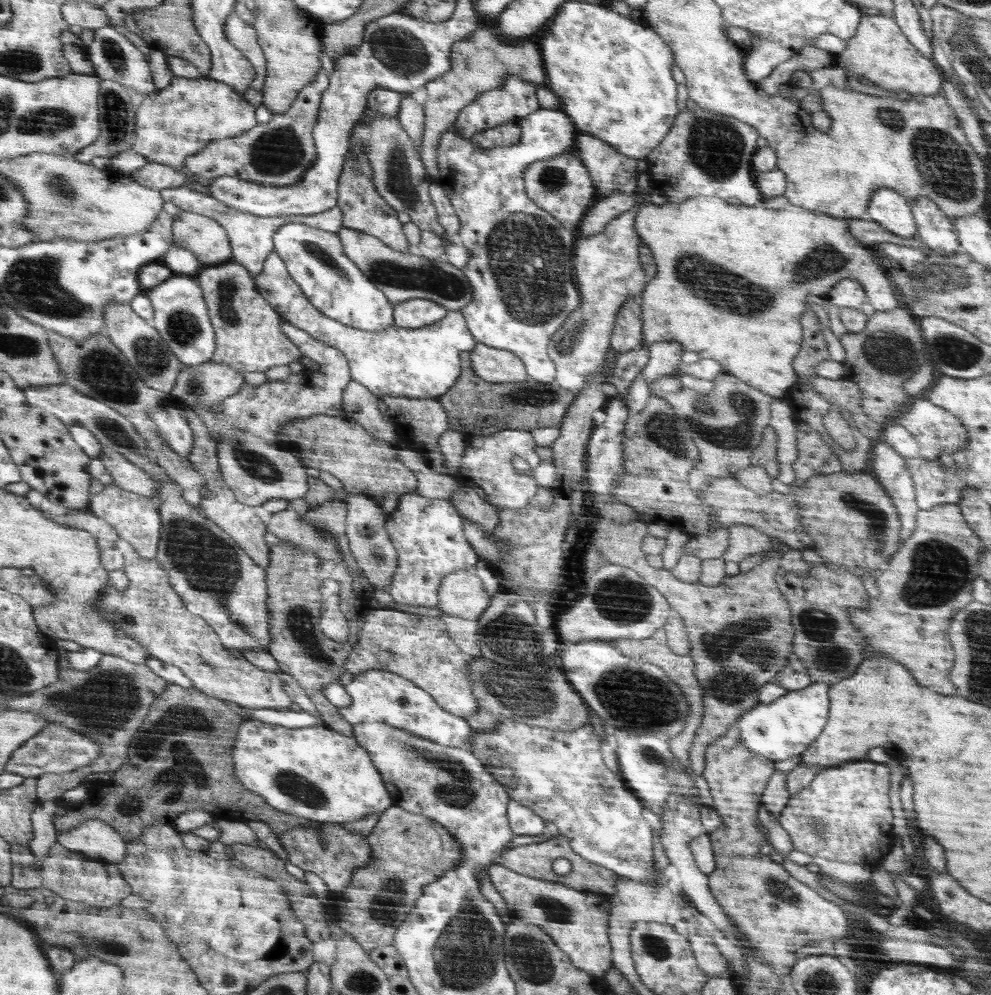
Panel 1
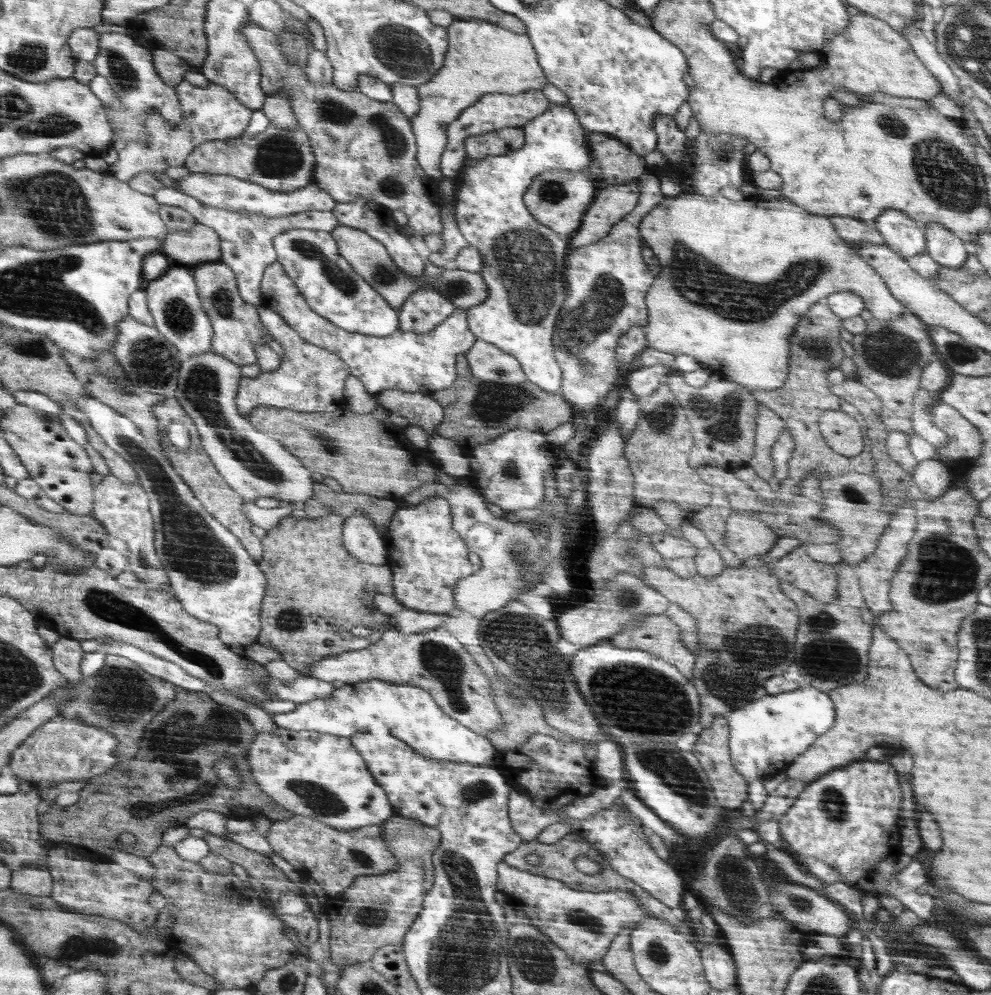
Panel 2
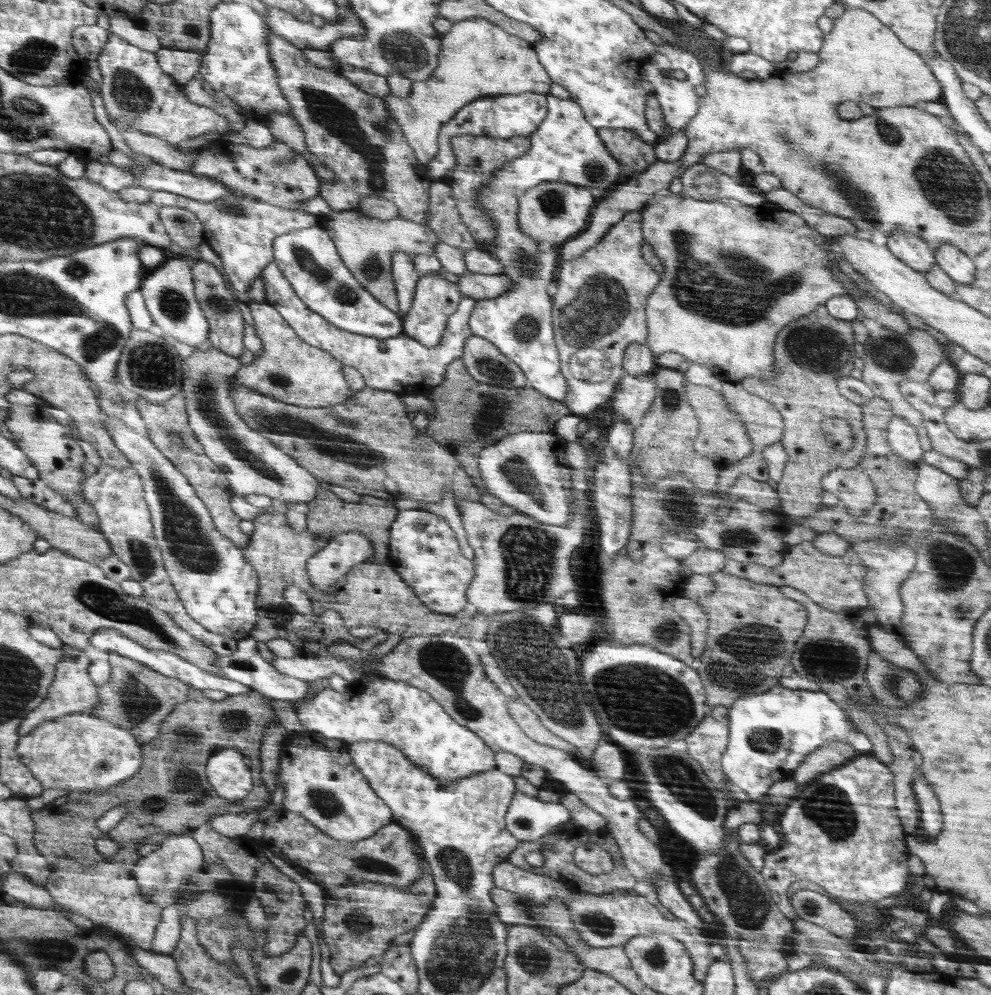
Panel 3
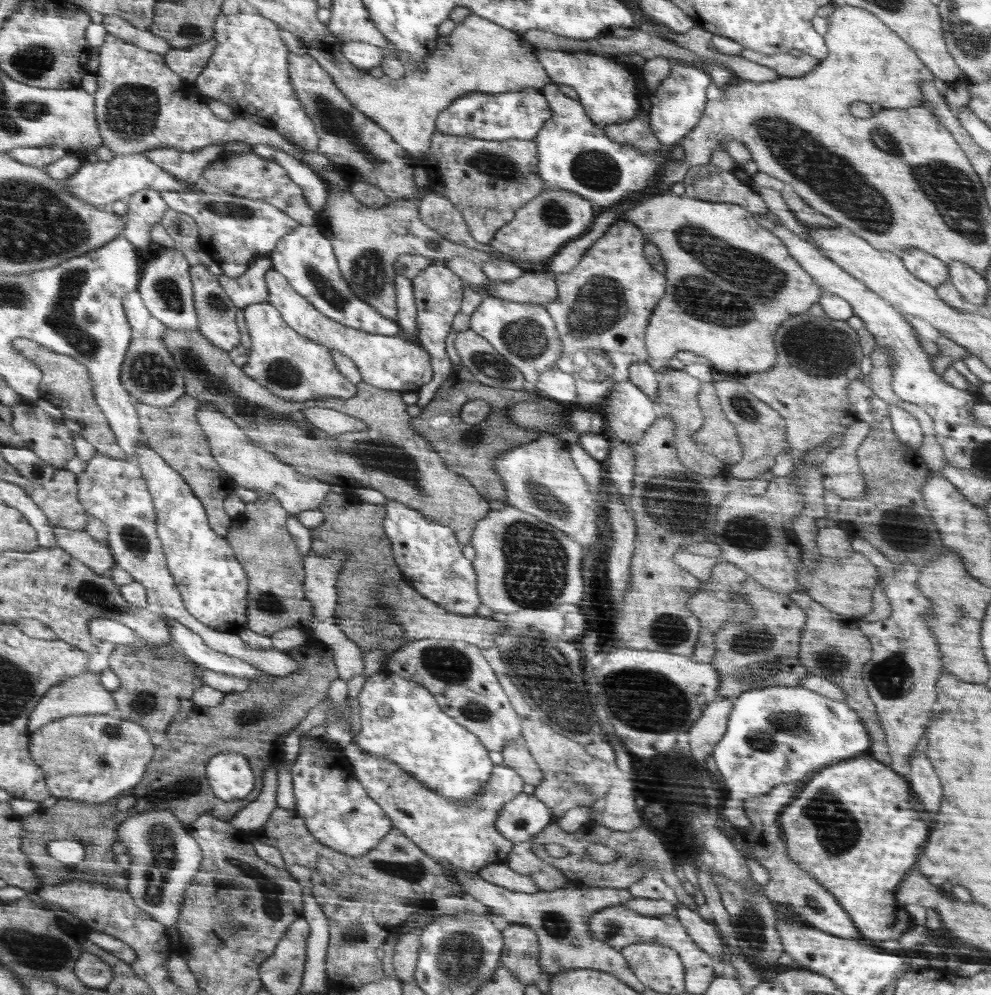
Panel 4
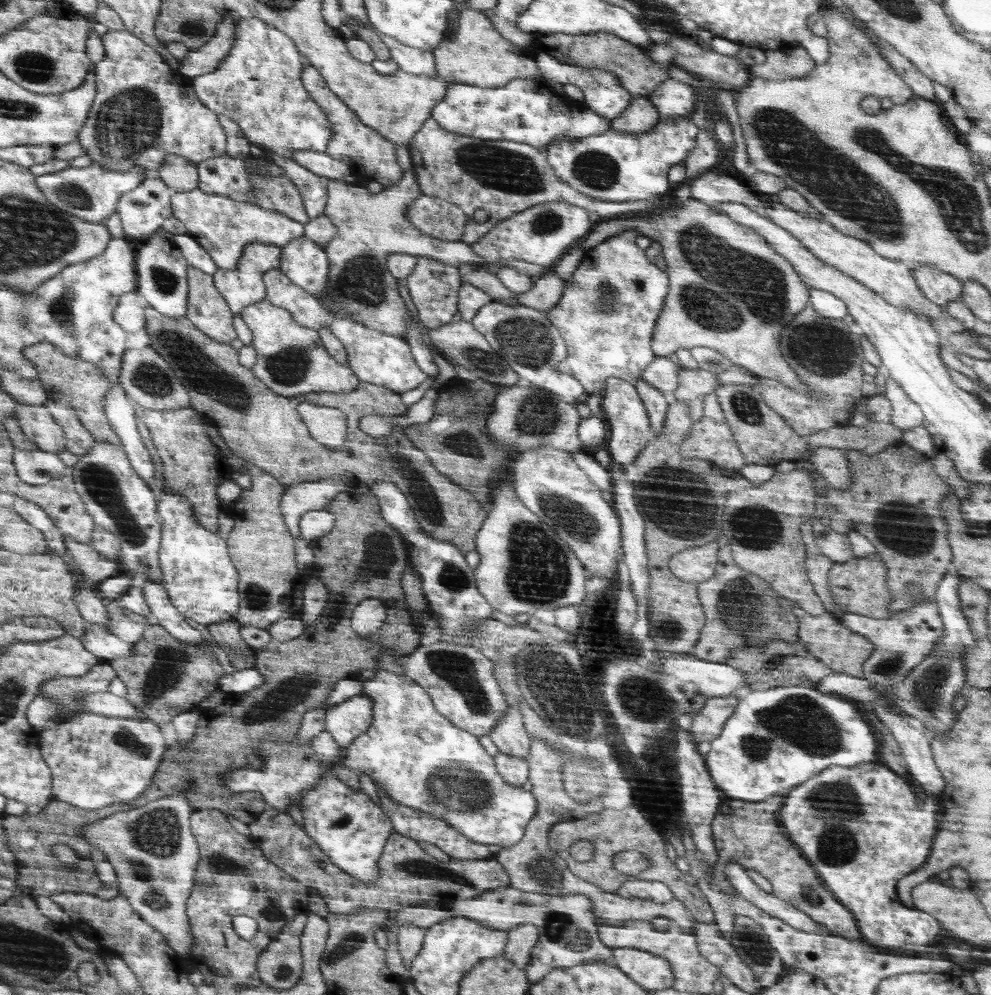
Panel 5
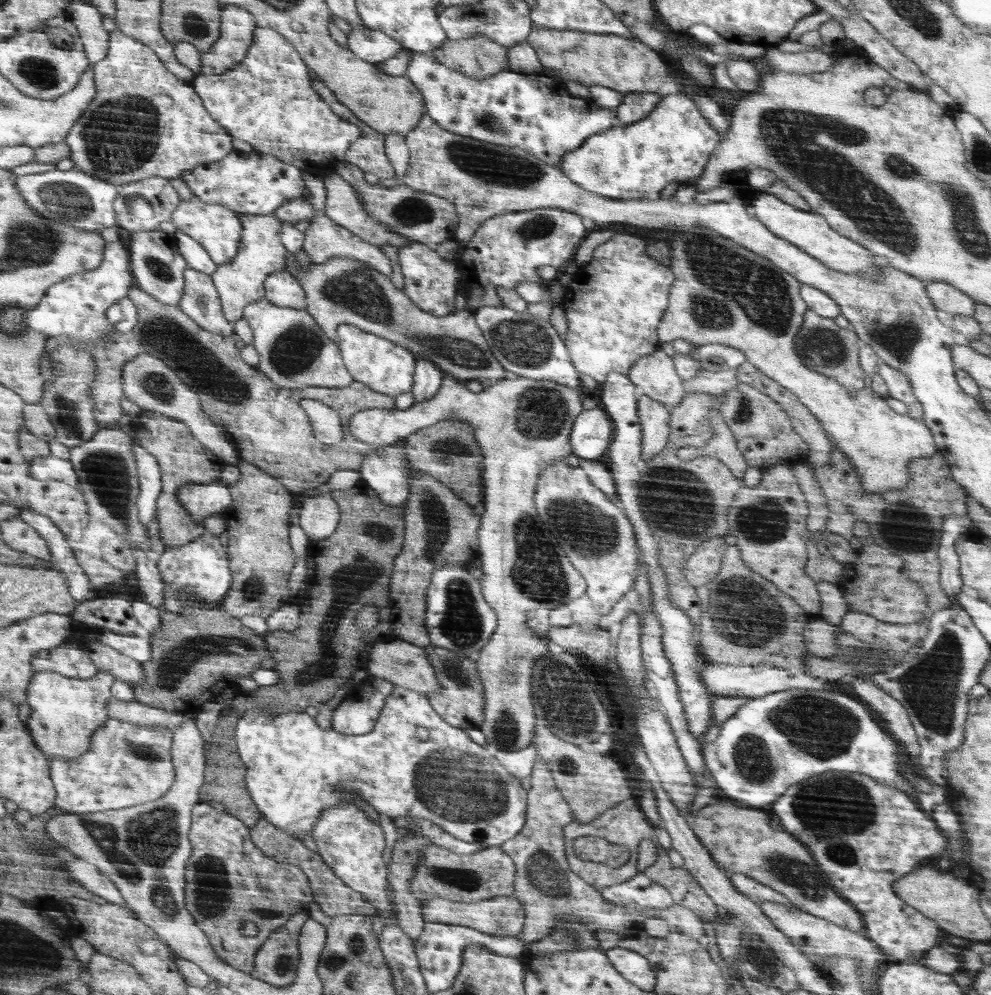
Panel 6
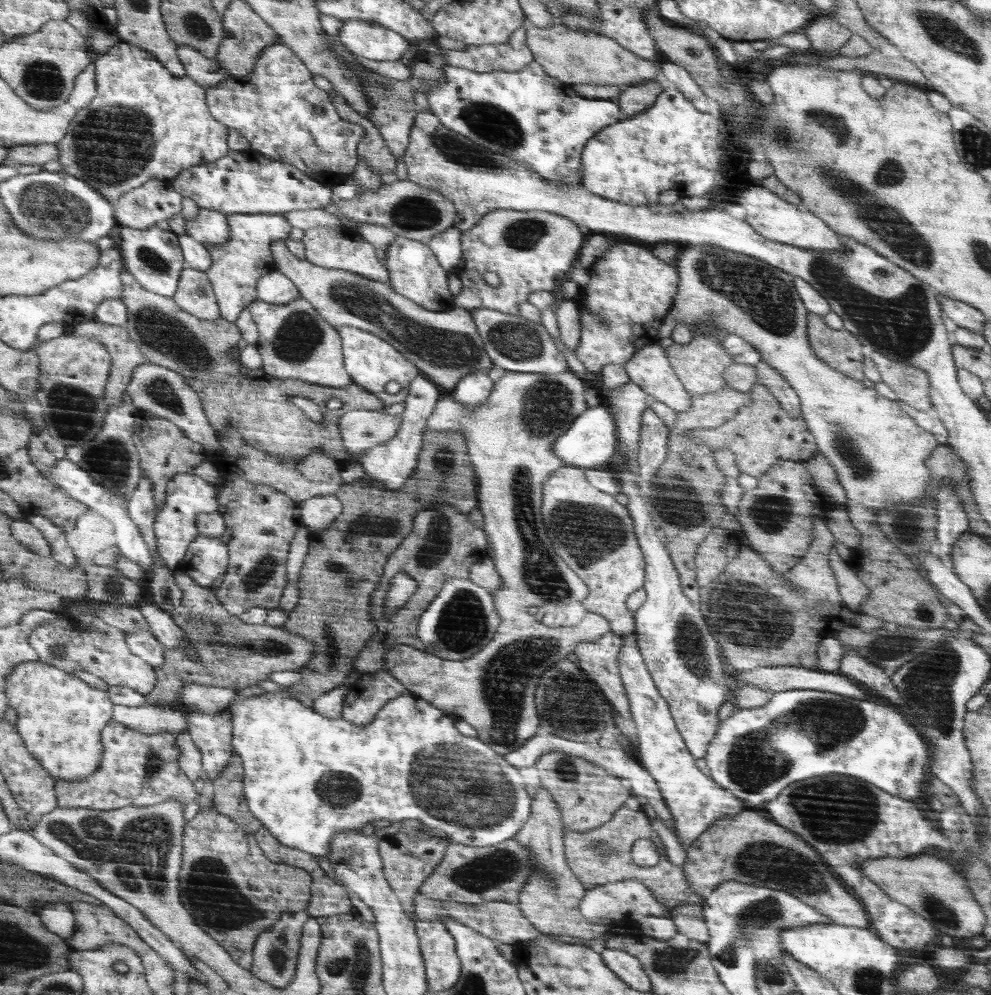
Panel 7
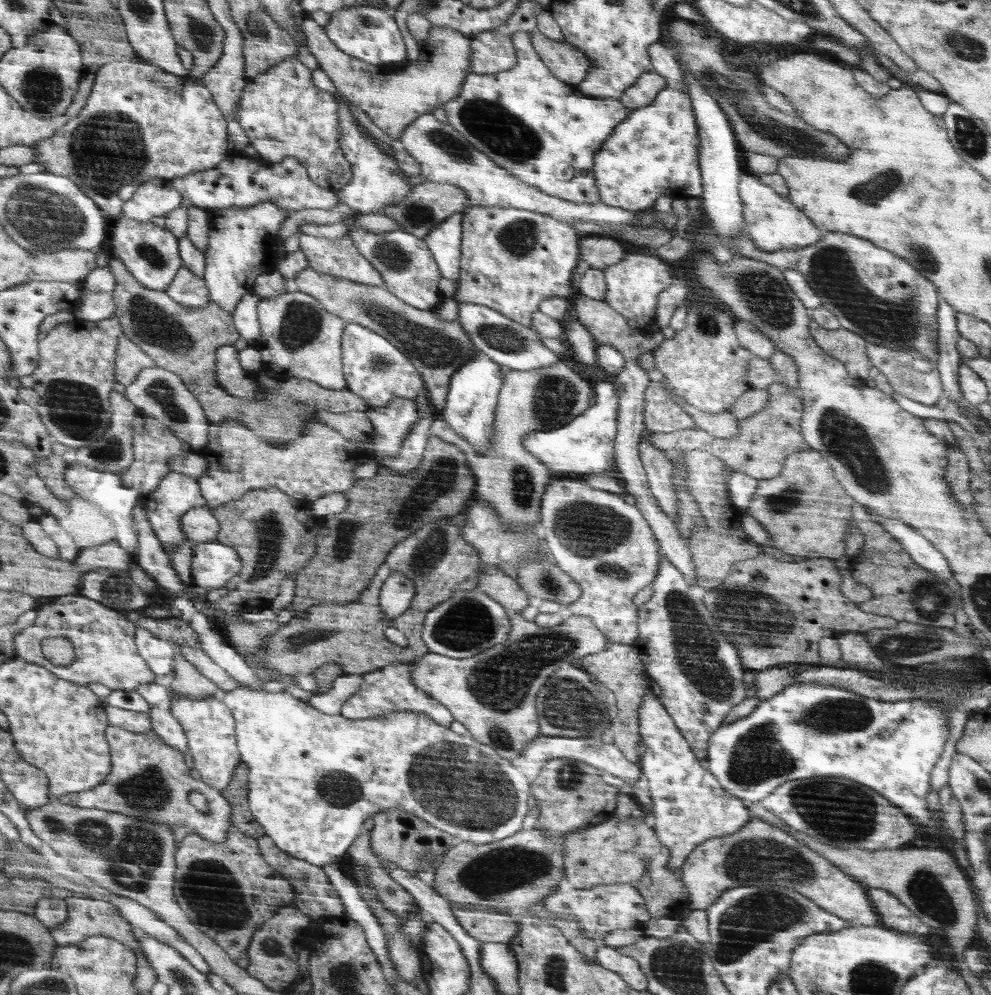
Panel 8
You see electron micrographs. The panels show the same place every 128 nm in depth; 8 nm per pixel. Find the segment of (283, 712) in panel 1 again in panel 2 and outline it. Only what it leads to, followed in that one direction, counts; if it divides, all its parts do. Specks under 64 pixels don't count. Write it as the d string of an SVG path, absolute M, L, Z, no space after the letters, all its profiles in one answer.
M379 679L350 683L334 689L328 698L315 698L297 704L292 712L286 714L270 712L269 715L279 728L290 728L294 731L316 730L348 738L372 730L370 724L374 720L380 720L390 732L396 732L400 740L406 741L416 752L431 757L431 760L454 760L494 766L492 760L496 750L492 748L493 744L467 725L460 724L454 717L448 716L431 693L415 685Z

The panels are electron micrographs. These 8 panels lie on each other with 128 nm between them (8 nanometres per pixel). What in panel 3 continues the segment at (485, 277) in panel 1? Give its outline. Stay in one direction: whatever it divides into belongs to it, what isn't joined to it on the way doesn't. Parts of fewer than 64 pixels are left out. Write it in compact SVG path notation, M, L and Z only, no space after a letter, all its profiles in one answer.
M548 92L547 97L547 114L542 123L539 124L538 130L529 135L531 148L520 158L511 160L497 168L493 175L493 180L481 188L478 202L480 209L495 222L496 236L491 242L486 242L488 252L500 261L503 266L503 274L513 280L513 288L506 294L498 298L488 298L484 302L477 302L472 311L470 318L470 327L472 334L492 341L504 356L510 357L519 365L528 379L528 387L532 387L544 393L544 396L556 401L564 401L567 397L569 386L567 379L562 373L562 363L554 338L553 320L552 320L552 298L548 295L547 288L550 284L556 282L555 270L560 262L560 249L544 246L539 240L528 238L519 227L518 210L519 196L524 191L538 187L545 180L563 180L570 184L590 188L595 196L600 200L604 199L605 194L613 190L613 187L620 185L628 179L627 173L624 172L623 166L608 152L603 140L599 137L599 129L592 125L580 108L580 105L571 98L562 100L560 97L551 96Z

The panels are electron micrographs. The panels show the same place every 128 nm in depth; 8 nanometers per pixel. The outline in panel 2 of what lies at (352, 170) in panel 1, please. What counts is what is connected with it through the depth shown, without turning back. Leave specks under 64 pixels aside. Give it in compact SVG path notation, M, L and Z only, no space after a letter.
M358 197L358 199L348 203L338 202L331 211L340 225L360 229L381 241L387 247L387 251L390 253L391 259L395 261L395 265L402 268L403 272L410 278L417 278L425 274L424 258L418 255L414 246L410 243L410 239L404 236L402 227L394 221L391 208L377 204L376 201L366 201L366 199Z

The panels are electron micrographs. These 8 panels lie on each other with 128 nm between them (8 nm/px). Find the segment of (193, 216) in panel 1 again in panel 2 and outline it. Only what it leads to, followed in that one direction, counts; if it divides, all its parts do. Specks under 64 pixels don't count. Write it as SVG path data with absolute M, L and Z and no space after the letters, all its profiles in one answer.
M198 223L194 230L170 232L165 240L164 252L175 263L196 268L210 262L221 262L223 237L215 228Z

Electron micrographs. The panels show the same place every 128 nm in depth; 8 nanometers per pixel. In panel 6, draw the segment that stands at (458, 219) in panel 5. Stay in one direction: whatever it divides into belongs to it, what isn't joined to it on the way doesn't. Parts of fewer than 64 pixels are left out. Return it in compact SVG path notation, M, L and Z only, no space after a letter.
M340 162L335 171L348 184L352 184L358 189L360 197L363 198L363 204L366 206L366 211L375 217L375 220L380 220L384 225L387 225L387 228L395 229L400 236L407 236L419 243L427 243L431 246L454 239L453 232L459 221L458 213L448 200L410 188L404 184L394 187L369 184L363 177L363 170L351 162Z

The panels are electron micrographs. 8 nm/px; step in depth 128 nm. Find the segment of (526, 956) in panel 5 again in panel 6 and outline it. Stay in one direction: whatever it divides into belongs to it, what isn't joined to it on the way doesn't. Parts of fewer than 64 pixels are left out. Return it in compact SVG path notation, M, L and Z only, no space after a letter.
M541 758L535 760L531 788L528 792L530 793L530 805L527 811L526 826L514 839L510 839L501 846L515 864L514 892L526 913L523 931L516 936L522 944L529 948L532 943L546 938L558 925L560 917L564 915L578 917L578 921L591 928L594 933L599 930L616 931L631 927L633 924L641 925L650 918L658 918L666 920L672 929L687 934L696 941L706 940L705 927L701 919L690 909L672 904L665 910L638 911L624 905L614 905L602 899L602 894L598 889L594 889L571 871L565 855L562 827L575 820L571 808L556 788L550 769Z

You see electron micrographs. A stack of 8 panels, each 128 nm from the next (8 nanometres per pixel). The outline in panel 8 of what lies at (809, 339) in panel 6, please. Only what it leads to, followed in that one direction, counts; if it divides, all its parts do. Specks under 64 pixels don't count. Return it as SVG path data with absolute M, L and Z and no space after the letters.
M811 321L810 334L814 337L816 344L824 352L836 360L843 361L848 374L857 379L867 379L870 362L866 356L866 342L859 333L850 332L840 327L836 330L827 330L822 325Z

